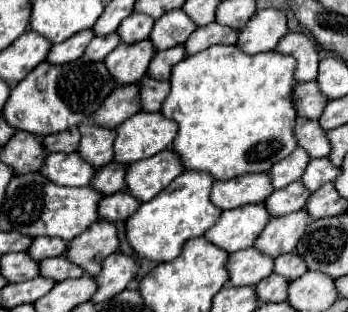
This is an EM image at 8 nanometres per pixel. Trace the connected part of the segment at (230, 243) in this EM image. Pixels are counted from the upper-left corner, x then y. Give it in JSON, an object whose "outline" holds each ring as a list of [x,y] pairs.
{"outline":[[[263,203],[243,205],[233,211],[223,211],[219,221],[205,231],[205,239],[227,253],[235,253],[253,245],[257,235],[269,223],[269,213],[265,213]]]}

